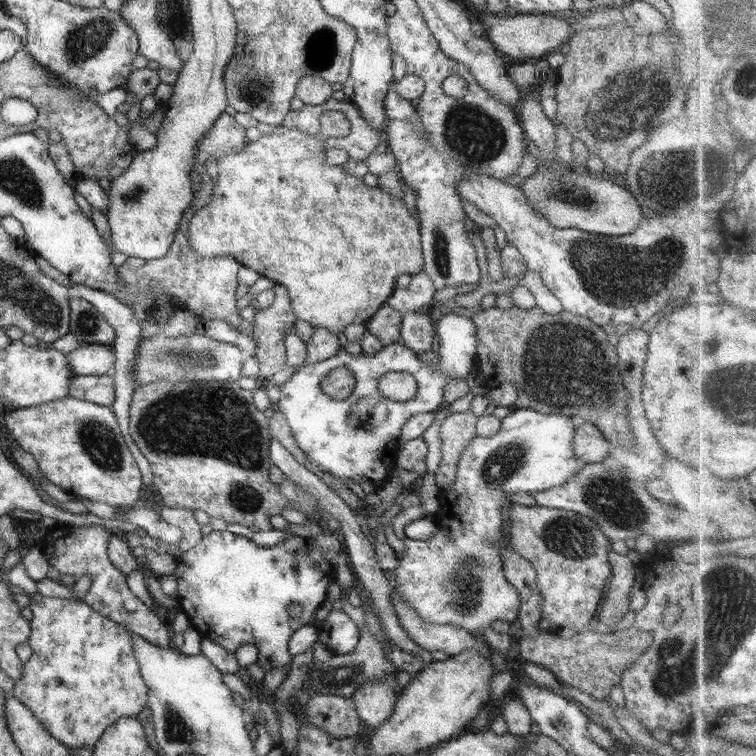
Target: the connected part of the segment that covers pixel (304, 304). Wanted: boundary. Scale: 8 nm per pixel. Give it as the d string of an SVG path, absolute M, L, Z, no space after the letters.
M326 111L320 115L320 131L316 134L304 133L298 129L290 129L284 125L275 126L270 133L262 133L260 138L248 141L240 151L232 151L217 162L218 178L214 182L212 199L206 206L200 207L188 222L187 240L189 247L199 258L232 257L241 265L256 270L262 277L274 281L288 289L292 311L296 318L309 322L314 328L325 328L333 333L344 332L348 324L366 325L372 315L384 305L397 288L397 278L400 275L415 275L422 272L424 257L421 246L419 214L408 209L402 197L392 197L380 187L370 187L360 178L344 172L341 165L332 166L326 161L324 138L344 136L350 132L351 124L346 115L338 111Z

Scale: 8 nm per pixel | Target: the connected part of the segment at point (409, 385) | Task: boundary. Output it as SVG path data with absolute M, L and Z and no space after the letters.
M391 372L379 381L376 395L384 401L407 403L416 396L417 381L411 374Z

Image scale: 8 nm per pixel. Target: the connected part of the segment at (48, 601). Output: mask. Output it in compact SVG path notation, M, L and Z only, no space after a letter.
M26 593L30 596L30 610L32 610L33 618L29 621L31 626L30 638L28 638L28 645L32 647L32 656L23 663L22 675L14 682L12 696L23 702L33 713L34 717L44 726L57 741L70 747L71 749L78 748L93 748L94 744L98 742L100 736L111 725L116 723L120 718L126 716L137 717L137 714L148 706L148 686L140 674L140 664L134 656L134 646L132 646L132 630L126 628L124 624L118 624L106 616L102 616L100 612L92 610L88 604L83 600L68 600L68 598L52 598L52 596L44 596L40 593Z

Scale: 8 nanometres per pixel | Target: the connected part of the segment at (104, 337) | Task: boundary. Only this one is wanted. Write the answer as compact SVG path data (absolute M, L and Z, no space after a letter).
M74 296L69 300L69 307L70 333L74 334L80 342L83 344L113 344L116 331L96 307L92 306L90 302Z

